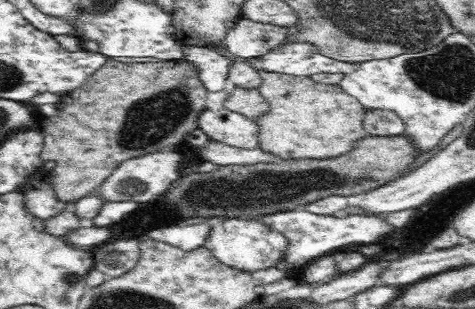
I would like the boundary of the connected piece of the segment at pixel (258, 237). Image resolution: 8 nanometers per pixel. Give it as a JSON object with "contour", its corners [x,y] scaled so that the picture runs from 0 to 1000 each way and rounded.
{"contour":[[[497,706],[472,709],[467,725],[446,731],[442,764],[434,770],[429,796],[451,819],[451,832],[484,867],[505,871],[509,880],[531,883],[543,871],[564,871],[583,841],[598,835],[602,773],[581,744],[558,731],[535,706],[507,712]]]}

